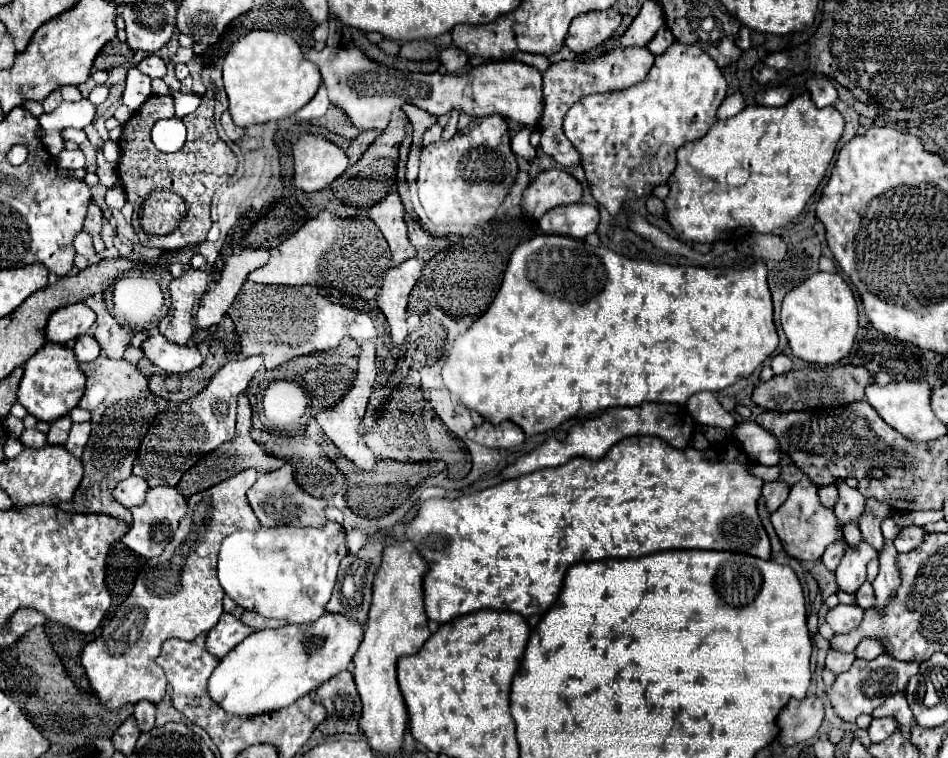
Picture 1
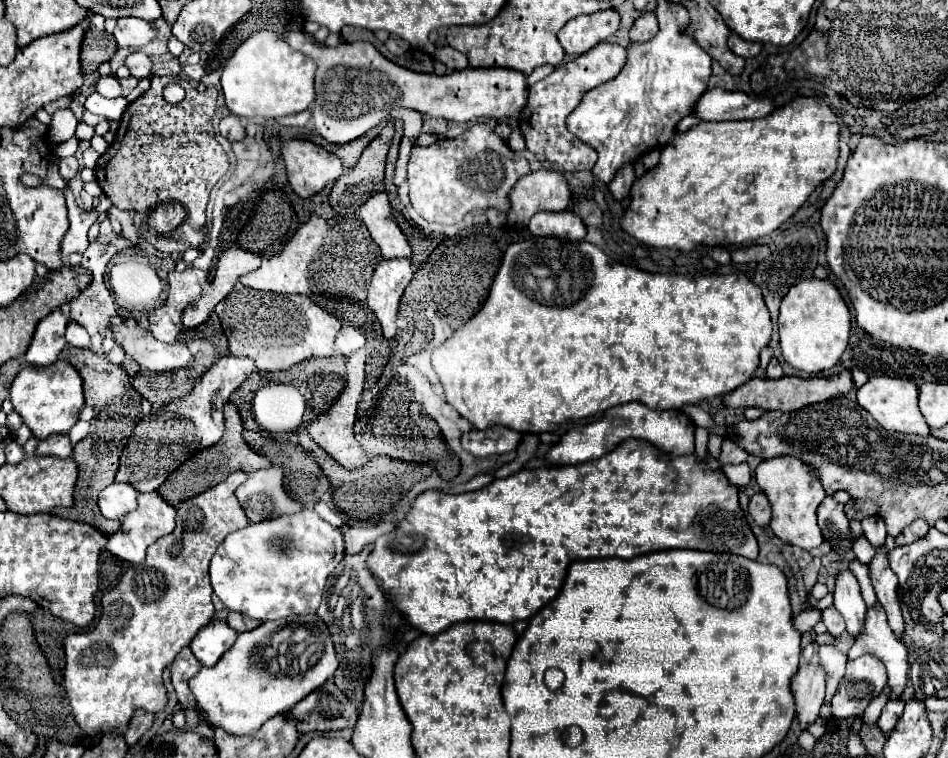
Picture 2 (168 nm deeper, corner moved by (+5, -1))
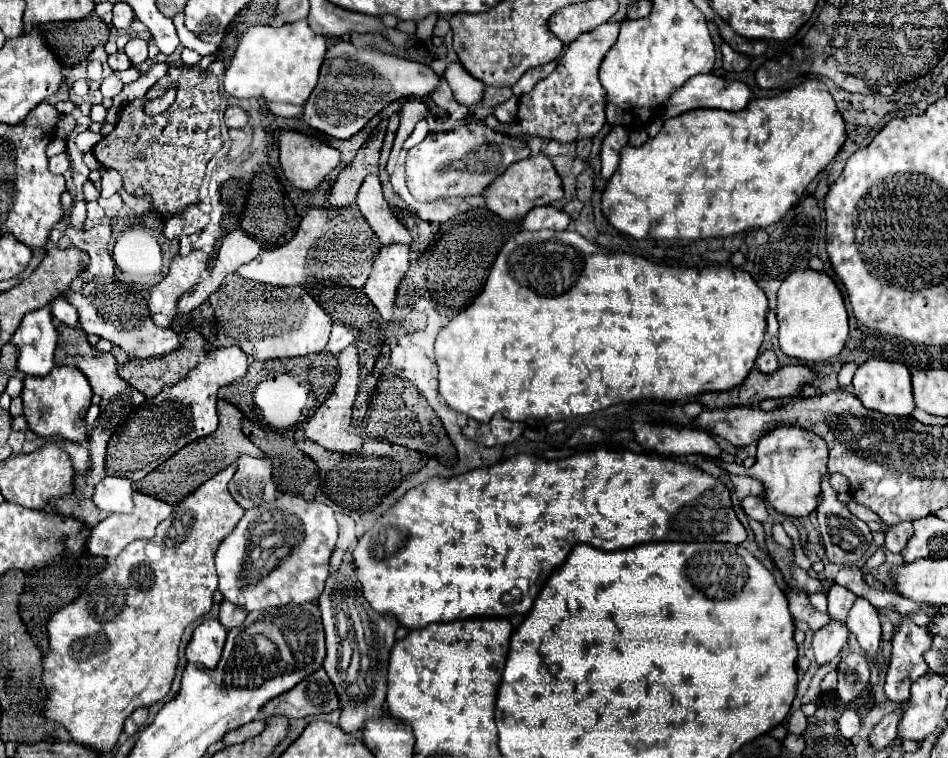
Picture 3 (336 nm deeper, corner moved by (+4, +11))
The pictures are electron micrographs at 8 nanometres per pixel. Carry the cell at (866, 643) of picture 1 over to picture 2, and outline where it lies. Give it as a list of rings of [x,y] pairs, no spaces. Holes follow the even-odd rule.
[[[875,602],[873,606],[867,608],[863,630],[855,638],[855,644],[851,646],[847,656],[849,660],[853,660],[863,654],[871,654],[885,664],[891,688],[889,700],[899,700],[907,686],[907,672],[909,672],[907,650],[891,632],[881,602]]]

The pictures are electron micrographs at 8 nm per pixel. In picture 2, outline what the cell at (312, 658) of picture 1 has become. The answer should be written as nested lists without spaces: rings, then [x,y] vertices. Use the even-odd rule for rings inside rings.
[[[291,616],[287,620],[263,622],[259,628],[239,634],[235,644],[221,656],[215,666],[201,668],[199,674],[189,680],[189,688],[197,698],[199,708],[203,710],[203,722],[219,726],[229,734],[243,736],[257,732],[261,724],[275,714],[291,710],[299,700],[333,678],[337,668],[339,660],[327,624],[319,616]]]

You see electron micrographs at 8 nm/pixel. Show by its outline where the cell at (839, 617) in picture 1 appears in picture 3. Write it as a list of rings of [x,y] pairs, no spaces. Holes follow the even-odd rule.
[[[834,584],[828,592],[828,614],[840,622],[846,620],[848,616],[848,610],[852,608],[852,604],[856,602],[856,594],[850,592],[848,588],[844,586],[838,586]]]

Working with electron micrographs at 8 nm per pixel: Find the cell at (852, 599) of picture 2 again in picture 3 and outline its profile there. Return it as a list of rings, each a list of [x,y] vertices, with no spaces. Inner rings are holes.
[[[866,598],[856,600],[856,604],[852,606],[852,610],[846,618],[846,626],[850,628],[852,634],[856,634],[858,644],[862,646],[864,654],[870,660],[876,660],[880,656],[882,630],[880,630],[878,612]]]

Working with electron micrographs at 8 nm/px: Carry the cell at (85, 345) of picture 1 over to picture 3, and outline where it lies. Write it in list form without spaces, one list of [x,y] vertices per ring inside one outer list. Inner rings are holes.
[[[56,298],[52,304],[50,304],[50,312],[52,312],[52,318],[60,324],[68,324],[68,326],[78,326],[78,320],[76,320],[76,310],[66,302],[66,298]]]

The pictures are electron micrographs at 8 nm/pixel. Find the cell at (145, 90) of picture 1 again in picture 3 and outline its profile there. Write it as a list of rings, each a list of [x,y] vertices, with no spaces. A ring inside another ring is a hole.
[[[118,50],[116,54],[110,54],[110,56],[108,56],[108,66],[110,66],[114,72],[120,72],[120,70],[128,70],[132,64],[130,64],[128,56],[124,54],[124,50]]]

